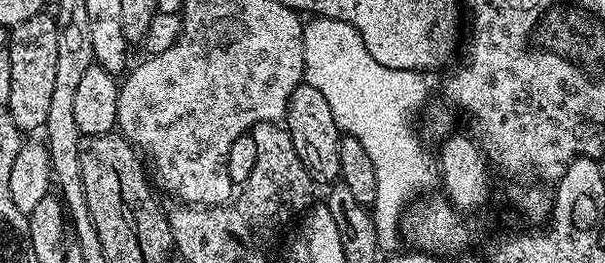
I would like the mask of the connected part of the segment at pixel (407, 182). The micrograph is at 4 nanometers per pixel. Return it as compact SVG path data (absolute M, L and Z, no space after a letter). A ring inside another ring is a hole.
M315 16L304 23L303 49L304 81L325 94L325 102L329 102L329 110L333 110L333 122L337 122L340 133L357 138L373 161L373 170L377 170L378 207L406 209L409 202L431 190L426 188L434 184L436 187L436 157L433 152L431 156L411 125L411 116L419 111L420 115L428 103L424 73L381 66L381 62L365 50L359 31L324 16Z

